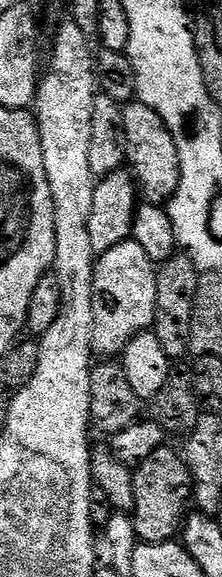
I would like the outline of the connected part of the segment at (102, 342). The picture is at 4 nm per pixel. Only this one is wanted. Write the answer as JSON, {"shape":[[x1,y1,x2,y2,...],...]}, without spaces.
{"shape":[[125,241,114,245,112,249,101,254,95,260,92,273,92,350,97,356,119,356,125,350,128,343,147,332,152,322,158,319,156,313,156,276,157,268,154,259,147,255,142,245]]}

